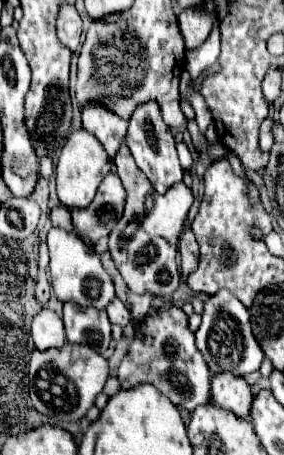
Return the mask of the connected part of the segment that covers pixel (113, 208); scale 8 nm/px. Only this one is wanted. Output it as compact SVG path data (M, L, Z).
M107 174L101 182L97 196L87 208L71 208L73 228L77 234L87 236L93 244L101 238L107 238L111 228L123 214L125 190L117 174Z

